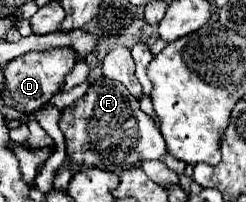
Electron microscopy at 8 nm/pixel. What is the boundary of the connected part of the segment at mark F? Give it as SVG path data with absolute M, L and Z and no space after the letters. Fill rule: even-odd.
M106 78L96 80L80 100L62 112L60 130L66 138L70 172L76 172L84 164L118 172L142 160L162 160L166 156L166 142L154 120L140 110L138 100L126 90L126 86Z

